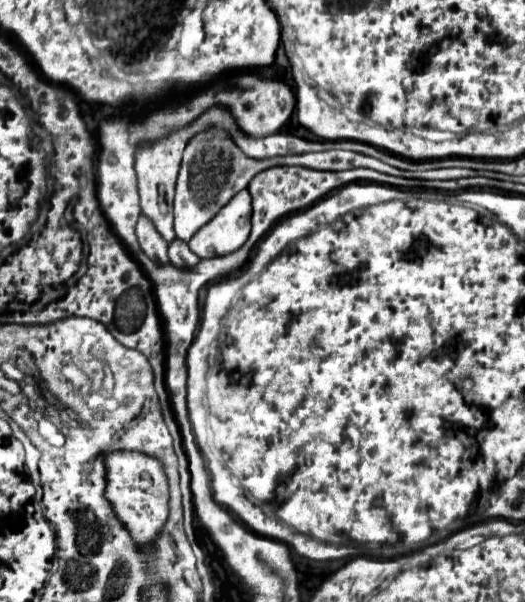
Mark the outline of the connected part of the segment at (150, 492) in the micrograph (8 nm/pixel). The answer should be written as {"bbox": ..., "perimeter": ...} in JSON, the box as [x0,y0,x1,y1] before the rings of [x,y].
{"bbox":[107,451,167,545],"perimeter":[[[113,451],[107,455],[107,499],[111,501],[119,521],[129,529],[135,541],[141,545],[151,543],[159,527],[163,525],[163,517],[167,517],[167,479],[163,467],[157,459],[147,455],[135,455],[131,451]]]}

